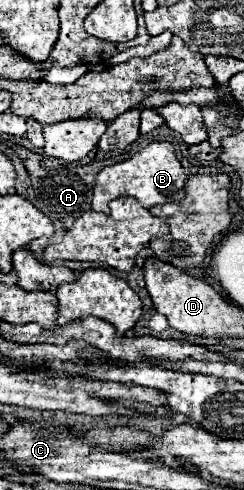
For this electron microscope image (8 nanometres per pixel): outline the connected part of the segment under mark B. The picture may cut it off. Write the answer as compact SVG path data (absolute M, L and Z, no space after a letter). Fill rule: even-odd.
M150 142L144 150L136 152L132 158L106 166L98 172L94 184L92 210L108 214L108 202L118 196L134 196L144 208L180 200L186 194L186 172L174 154L174 146L170 142Z

